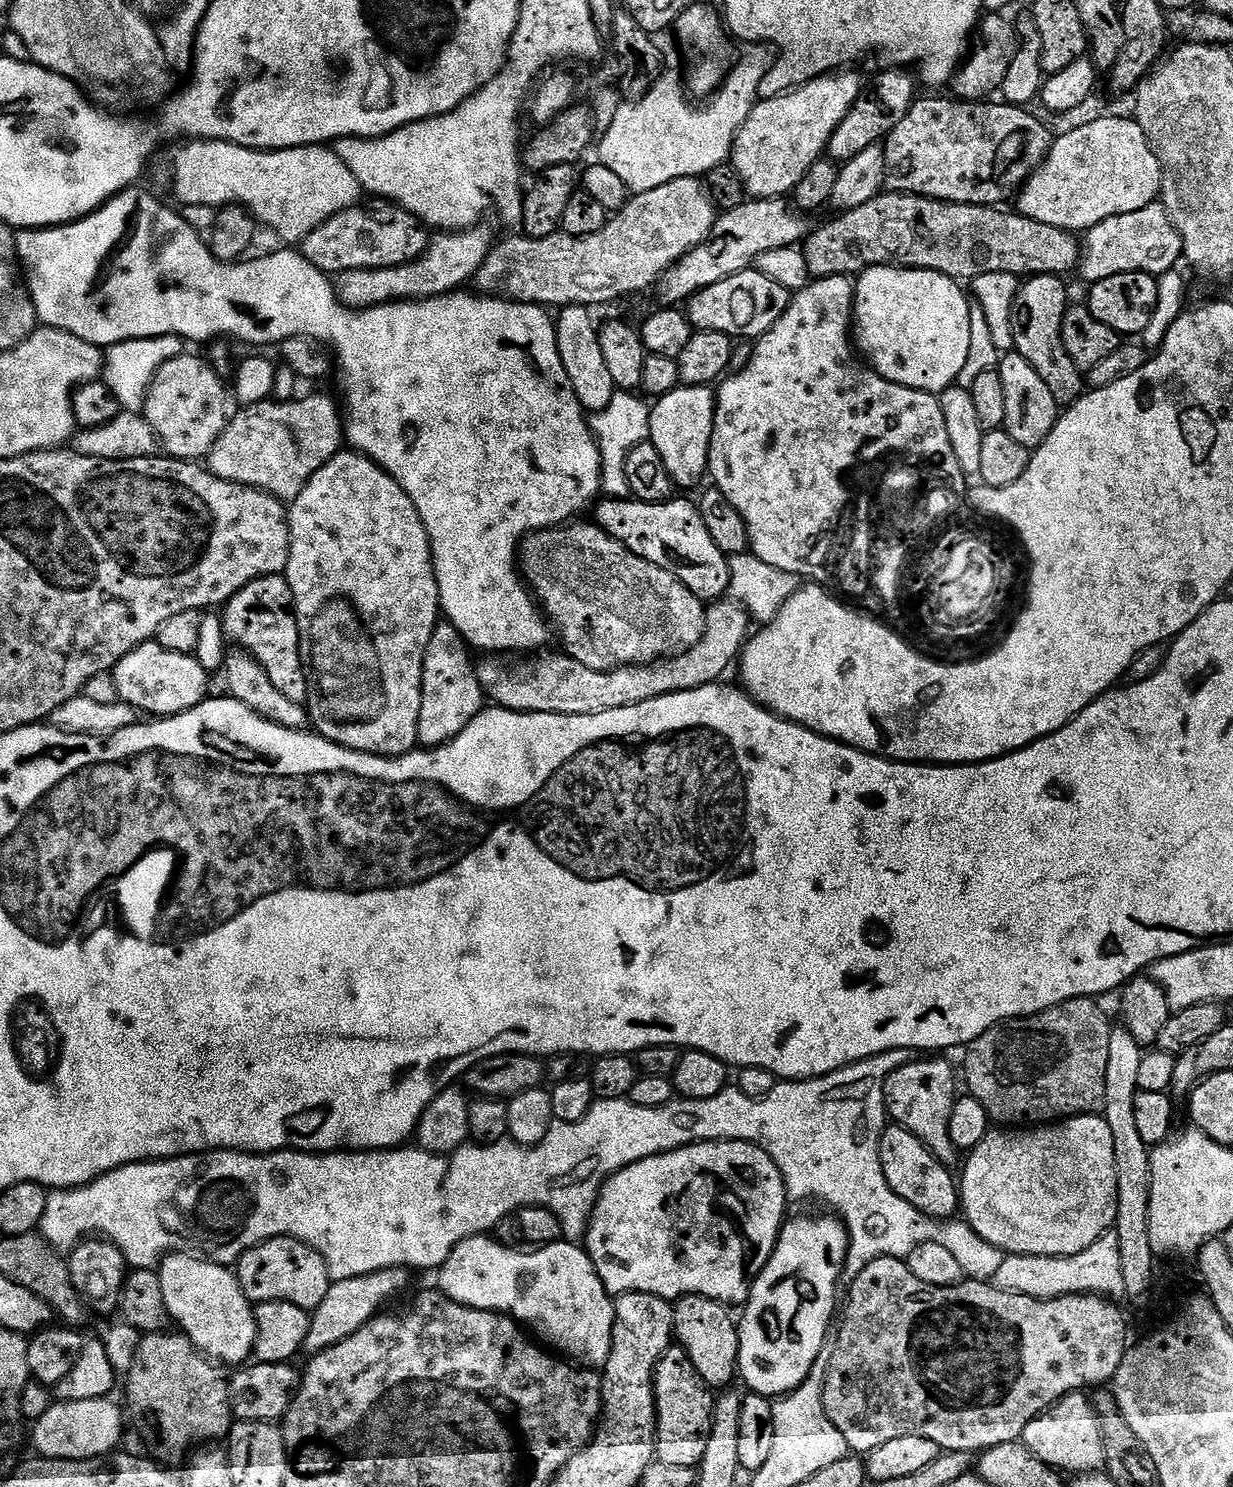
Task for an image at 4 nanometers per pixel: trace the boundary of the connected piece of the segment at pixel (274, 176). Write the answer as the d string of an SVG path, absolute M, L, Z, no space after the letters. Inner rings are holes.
M192 140L185 144L188 145L177 154L172 164L172 192L176 195L177 205L189 204L192 208L219 210L226 204L240 204L263 227L265 224L273 228L288 246L299 245L300 241L318 230L322 222L353 207L362 196L358 178L350 174L346 162L342 162L342 158L338 158L336 152L328 146L261 150L243 148L225 140Z

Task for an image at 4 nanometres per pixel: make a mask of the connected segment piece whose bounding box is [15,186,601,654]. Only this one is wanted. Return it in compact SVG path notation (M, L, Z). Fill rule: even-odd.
M136 186L124 189L83 220L15 233L16 258L20 262L24 282L36 307L37 321L43 327L57 328L74 334L101 350L107 350L118 342L159 336L178 336L185 342L212 342L217 338L233 336L234 339L245 340L248 344L254 343L255 340L279 342L291 336L311 336L313 340L320 341L330 349L334 357L334 372L335 375L340 375L340 388L344 391L342 419L345 441L360 455L373 460L379 468L391 474L394 482L402 486L410 502L414 502L414 510L418 510L420 520L426 526L428 540L432 544L432 565L436 571L440 591L440 607L447 623L453 624L458 634L462 634L469 649L476 651L477 648L478 651L484 652L480 654L532 654L543 649L547 645L544 643L548 640L548 632L550 636L550 624L521 577L518 567L520 542L530 532L541 532L544 528L567 525L573 518L579 517L576 515L583 508L591 509L594 501L601 495L600 447L592 436L586 409L580 404L578 394L574 394L574 386L566 374L566 366L562 366L562 354L558 354L556 322L551 315L548 317L549 309L503 296L457 290L447 292L445 296L431 296L428 300L394 300L390 304L353 310L337 298L333 281L325 273L319 272L309 260L300 255L299 251L272 252L261 260L245 258L239 262L223 264L221 260L212 257L212 251L208 249L202 236L200 240L199 234L175 212L175 207L167 208L150 193L139 192L138 189Z

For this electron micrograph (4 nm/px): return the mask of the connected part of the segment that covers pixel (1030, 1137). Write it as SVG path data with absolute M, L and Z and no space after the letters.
M1085 1114L1069 1116L1059 1122L1043 1126L1012 1126L1007 1130L992 1130L978 1147L967 1153L968 1161L964 1164L964 1177L958 1180L960 1206L963 1219L975 1232L988 1242L998 1246L1006 1254L1013 1256L1073 1256L1098 1242L1100 1235L1115 1225L1118 1214L1118 1173L1115 1169L1114 1137L1103 1115Z

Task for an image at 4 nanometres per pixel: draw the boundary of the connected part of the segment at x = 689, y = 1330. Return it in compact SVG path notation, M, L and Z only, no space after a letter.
M682 1296L674 1304L675 1339L679 1347L690 1354L690 1362L694 1362L694 1370L702 1374L702 1378L713 1390L724 1390L738 1376L740 1363L740 1330L737 1321L732 1320L729 1305L720 1304L705 1296Z

